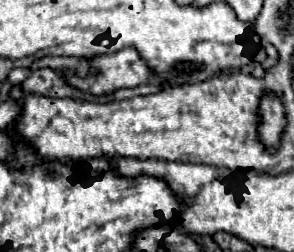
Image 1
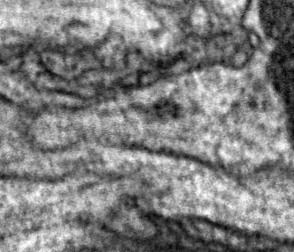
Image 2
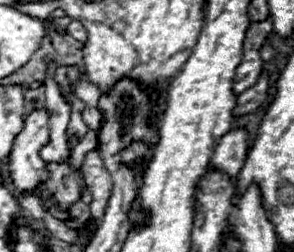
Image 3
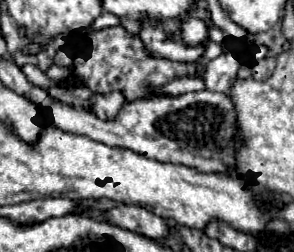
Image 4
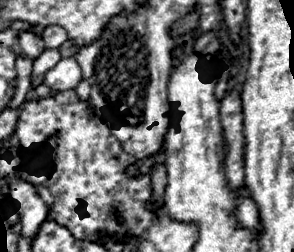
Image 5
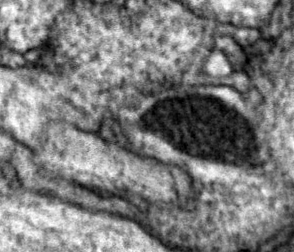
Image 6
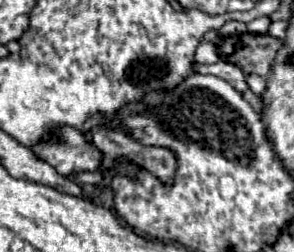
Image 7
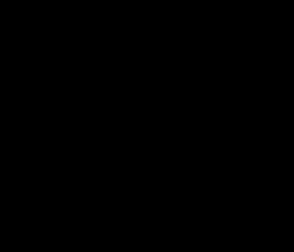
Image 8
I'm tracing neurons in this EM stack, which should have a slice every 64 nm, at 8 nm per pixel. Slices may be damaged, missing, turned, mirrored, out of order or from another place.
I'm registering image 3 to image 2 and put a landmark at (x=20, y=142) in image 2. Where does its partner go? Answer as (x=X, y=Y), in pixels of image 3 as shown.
(x=153, y=250)

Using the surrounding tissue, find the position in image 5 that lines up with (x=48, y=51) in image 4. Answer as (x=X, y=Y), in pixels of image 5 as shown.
(x=101, y=248)

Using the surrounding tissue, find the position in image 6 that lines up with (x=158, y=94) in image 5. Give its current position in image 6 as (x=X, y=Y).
(x=165, y=152)

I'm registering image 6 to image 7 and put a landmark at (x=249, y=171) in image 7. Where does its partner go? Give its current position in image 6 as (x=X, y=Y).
(x=264, y=177)

